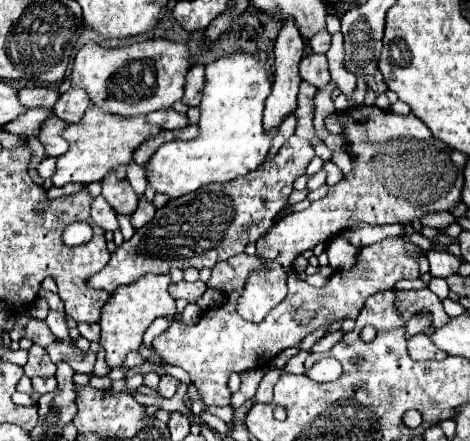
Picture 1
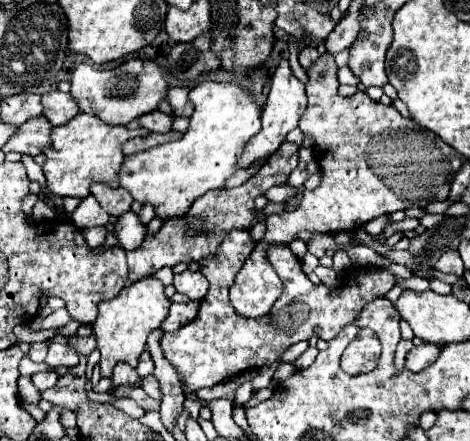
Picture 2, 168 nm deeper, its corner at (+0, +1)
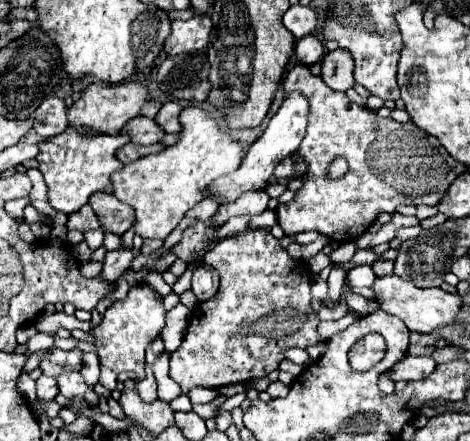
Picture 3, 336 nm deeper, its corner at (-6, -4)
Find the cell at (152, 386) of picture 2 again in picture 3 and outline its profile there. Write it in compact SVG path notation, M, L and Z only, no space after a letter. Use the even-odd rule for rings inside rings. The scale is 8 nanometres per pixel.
M145 366L146 376L144 380L138 380L136 382L136 390L140 394L140 398L144 402L154 402L158 396L156 396L156 380L154 380L154 374L150 366Z

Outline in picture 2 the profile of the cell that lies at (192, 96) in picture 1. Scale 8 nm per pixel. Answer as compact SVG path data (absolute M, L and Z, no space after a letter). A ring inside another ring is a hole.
M172 87L168 91L166 101L172 105L176 115L186 115L186 117L192 115L192 103L188 101L188 93L190 93L190 87Z

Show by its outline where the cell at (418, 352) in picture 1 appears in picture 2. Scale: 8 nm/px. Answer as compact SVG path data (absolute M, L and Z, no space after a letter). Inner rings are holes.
M422 343L418 347L412 347L406 353L406 369L410 369L410 371L422 371L428 365L432 365L438 357L440 357L440 347Z

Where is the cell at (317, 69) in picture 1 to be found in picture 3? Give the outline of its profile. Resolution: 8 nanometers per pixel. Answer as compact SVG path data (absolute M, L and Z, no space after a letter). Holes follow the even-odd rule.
M304 36L296 40L296 56L304 66L312 66L324 56L324 46L316 36Z

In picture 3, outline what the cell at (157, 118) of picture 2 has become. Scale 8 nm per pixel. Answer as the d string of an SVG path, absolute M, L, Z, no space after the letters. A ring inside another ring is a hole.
M136 116L134 120L130 120L130 124L126 124L126 128L122 128L120 134L124 134L124 130L130 136L130 142L138 146L156 144L164 136L164 130L152 118L144 118L144 116Z

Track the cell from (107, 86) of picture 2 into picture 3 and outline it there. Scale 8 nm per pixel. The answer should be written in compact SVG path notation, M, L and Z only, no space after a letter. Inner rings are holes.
M130 80L130 82L122 82L122 84L114 84L114 86L102 86L102 84L90 84L86 88L86 92L82 94L80 102L74 102L68 108L68 118L70 118L70 126L78 128L78 132L86 132L86 134L96 134L96 132L106 132L110 136L118 136L120 128L132 120L134 116L138 116L140 108L144 106L144 102L148 100L148 90L142 82Z

